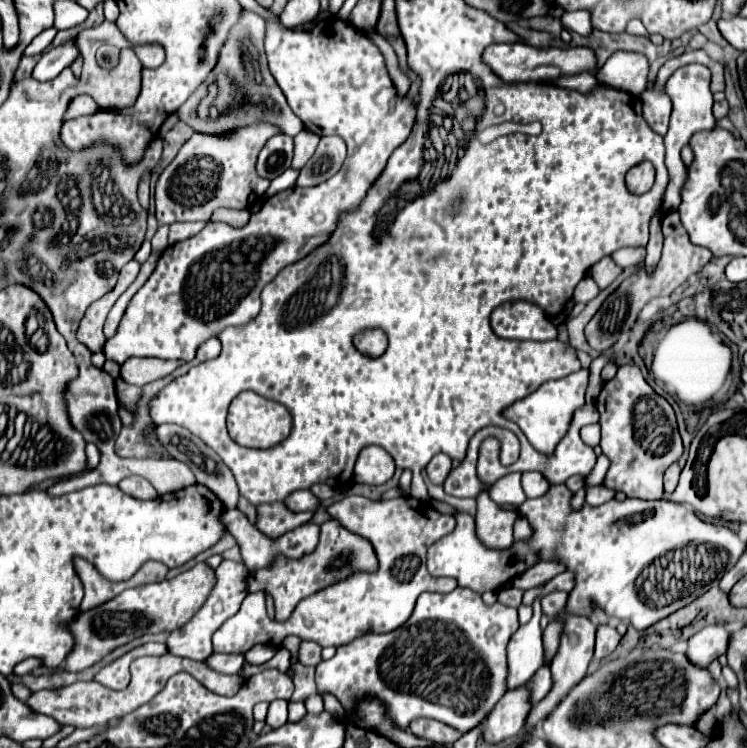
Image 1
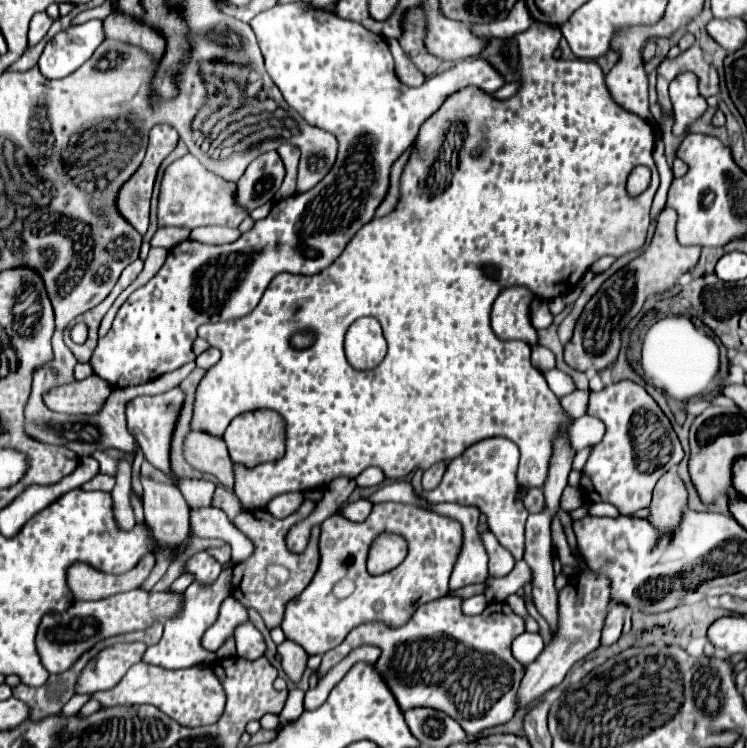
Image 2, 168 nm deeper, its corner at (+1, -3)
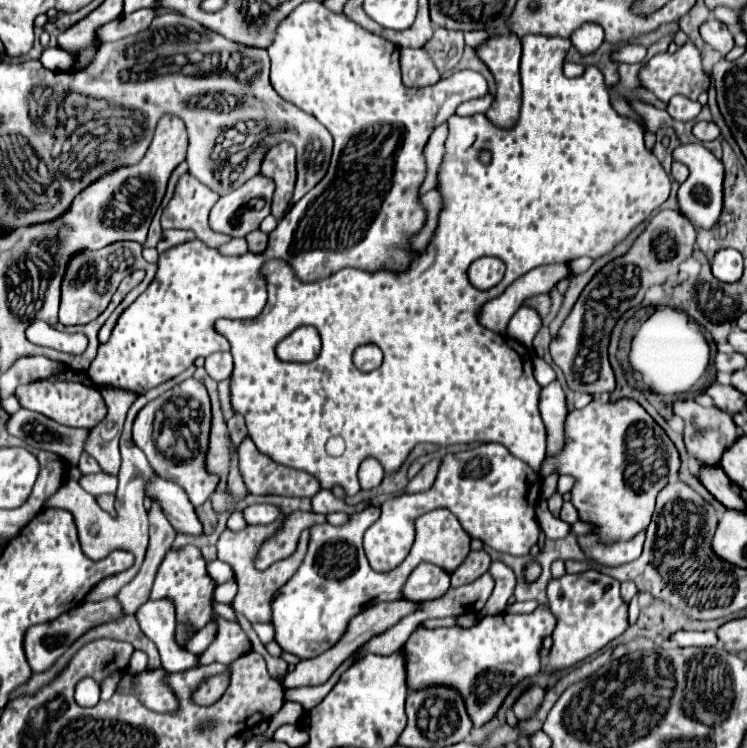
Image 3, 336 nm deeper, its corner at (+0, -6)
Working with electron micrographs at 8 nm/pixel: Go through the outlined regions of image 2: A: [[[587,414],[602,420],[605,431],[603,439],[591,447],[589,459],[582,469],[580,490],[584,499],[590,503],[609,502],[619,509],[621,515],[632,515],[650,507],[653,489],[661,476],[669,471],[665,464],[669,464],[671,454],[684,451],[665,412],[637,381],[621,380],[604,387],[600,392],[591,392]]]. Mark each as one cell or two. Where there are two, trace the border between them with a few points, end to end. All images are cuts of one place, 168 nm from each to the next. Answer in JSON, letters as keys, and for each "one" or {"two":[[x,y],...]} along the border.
{"A":"one"}

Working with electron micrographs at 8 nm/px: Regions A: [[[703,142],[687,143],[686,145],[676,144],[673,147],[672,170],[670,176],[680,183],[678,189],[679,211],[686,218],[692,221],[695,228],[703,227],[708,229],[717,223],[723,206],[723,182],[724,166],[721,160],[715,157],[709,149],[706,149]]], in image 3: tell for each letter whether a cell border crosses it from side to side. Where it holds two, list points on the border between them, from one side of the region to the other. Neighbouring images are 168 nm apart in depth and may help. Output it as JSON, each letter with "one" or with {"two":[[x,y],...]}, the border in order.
{"A":{"two":[[674,160],[682,162],[688,169],[687,177],[680,183]]}}

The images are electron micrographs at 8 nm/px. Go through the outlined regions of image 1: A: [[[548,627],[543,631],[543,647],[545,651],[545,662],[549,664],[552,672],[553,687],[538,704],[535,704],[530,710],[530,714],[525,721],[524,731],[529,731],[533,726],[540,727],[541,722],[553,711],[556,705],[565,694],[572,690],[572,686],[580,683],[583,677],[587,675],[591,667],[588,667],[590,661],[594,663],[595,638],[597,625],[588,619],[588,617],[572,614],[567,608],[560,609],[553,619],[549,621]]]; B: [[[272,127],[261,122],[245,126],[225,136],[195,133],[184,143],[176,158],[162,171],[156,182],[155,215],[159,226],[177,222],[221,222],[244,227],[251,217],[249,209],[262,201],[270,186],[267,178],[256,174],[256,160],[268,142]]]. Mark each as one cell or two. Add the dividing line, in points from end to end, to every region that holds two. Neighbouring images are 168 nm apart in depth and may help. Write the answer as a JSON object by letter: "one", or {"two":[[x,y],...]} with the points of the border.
{"A":{"two":[[552,619],[558,619],[562,627],[555,653],[546,663]]},"B":{"two":[[248,210],[219,207],[210,215],[211,221]]}}

